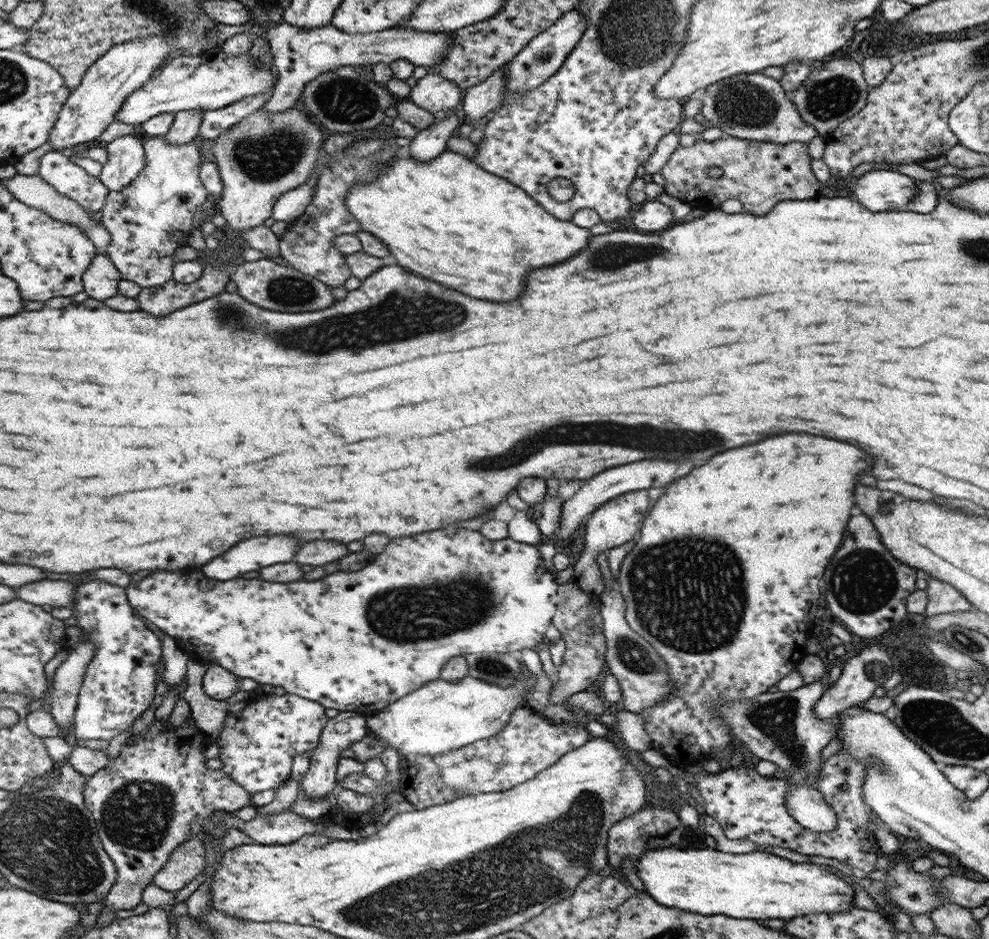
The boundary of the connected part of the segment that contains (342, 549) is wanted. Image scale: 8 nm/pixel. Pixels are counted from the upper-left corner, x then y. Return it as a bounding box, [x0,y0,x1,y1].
[293,540,349,566]

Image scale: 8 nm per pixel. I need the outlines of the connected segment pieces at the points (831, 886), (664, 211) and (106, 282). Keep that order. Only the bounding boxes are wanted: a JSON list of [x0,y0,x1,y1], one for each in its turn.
[[636,849,855,920],[634,199,675,232],[83,253,122,302]]

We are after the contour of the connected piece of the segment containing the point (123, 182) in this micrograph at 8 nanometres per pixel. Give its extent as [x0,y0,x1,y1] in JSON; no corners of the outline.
[99,135,146,191]

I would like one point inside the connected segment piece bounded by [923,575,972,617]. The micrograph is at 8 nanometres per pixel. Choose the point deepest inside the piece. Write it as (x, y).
(943, 598)

